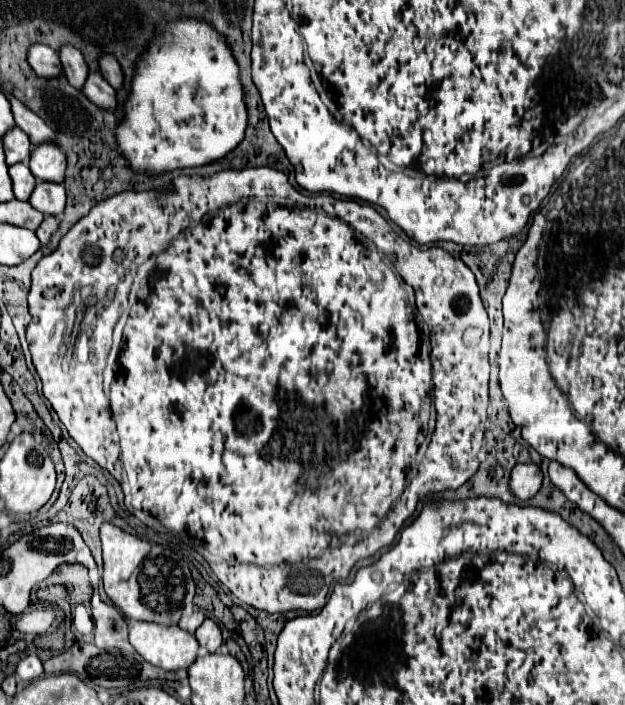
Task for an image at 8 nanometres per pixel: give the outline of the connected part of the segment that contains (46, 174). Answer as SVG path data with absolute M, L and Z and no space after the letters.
M46 141L32 147L28 167L32 175L40 181L62 183L64 173L66 173L66 155L56 143Z

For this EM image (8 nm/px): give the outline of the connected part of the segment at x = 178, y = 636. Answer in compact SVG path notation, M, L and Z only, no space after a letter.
M134 623L130 627L130 643L138 655L164 671L188 669L198 655L196 637L178 625Z

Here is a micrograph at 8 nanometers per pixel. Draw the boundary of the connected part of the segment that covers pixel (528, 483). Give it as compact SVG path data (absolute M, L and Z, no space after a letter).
M520 463L520 465L516 465L512 469L510 489L522 501L536 495L540 485L542 485L542 471L540 471L540 467L536 463Z

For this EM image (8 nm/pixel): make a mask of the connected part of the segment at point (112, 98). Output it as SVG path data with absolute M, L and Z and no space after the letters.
M90 71L86 77L86 83L80 89L92 103L104 107L104 109L114 109L116 107L116 91L110 87L106 79L98 71Z

